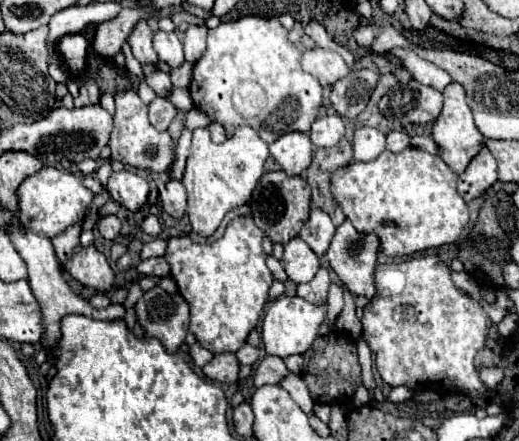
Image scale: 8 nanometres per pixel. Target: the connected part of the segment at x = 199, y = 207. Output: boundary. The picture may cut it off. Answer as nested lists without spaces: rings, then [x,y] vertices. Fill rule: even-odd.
[[[207,127],[193,131],[187,169],[181,181],[189,195],[187,215],[197,235],[211,237],[219,229],[225,213],[241,205],[247,205],[251,193],[255,191],[255,185],[259,185],[259,177],[263,177],[265,173],[263,165],[267,157],[269,157],[267,143],[251,127],[239,127],[225,143],[219,145],[211,141]]]

